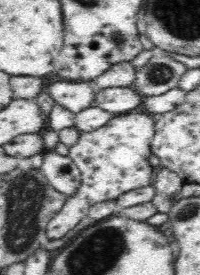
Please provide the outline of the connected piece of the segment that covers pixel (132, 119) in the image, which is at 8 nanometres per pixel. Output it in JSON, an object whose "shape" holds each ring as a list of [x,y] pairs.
{"shape":[[[126,113],[124,115],[114,115],[110,121],[92,131],[79,131],[79,140],[69,149],[69,156],[81,171],[81,181],[78,191],[67,197],[62,205],[62,209],[48,221],[46,234],[50,239],[60,239],[68,231],[74,229],[78,223],[87,219],[87,208],[101,201],[112,201],[120,197],[123,193],[146,187],[152,183],[152,165],[148,160],[150,157],[150,143],[154,135],[154,118],[144,113]]]}

